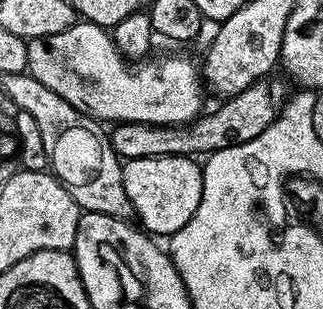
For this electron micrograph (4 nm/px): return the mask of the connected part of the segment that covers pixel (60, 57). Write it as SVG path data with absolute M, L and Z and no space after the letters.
M86 20L71 26L67 31L59 31L59 35L28 38L27 59L29 60L27 72L30 75L39 79L43 87L51 87L55 95L67 99L71 107L83 111L94 121L102 123L138 121L152 125L187 125L203 112L203 106L201 106L205 101L204 95L201 94L203 73L198 66L196 69L185 57L157 57L154 61L145 59L140 63L130 63L117 50L112 36L102 26L92 25Z

